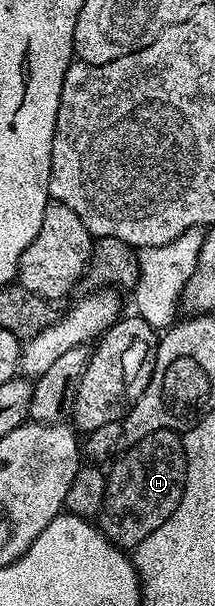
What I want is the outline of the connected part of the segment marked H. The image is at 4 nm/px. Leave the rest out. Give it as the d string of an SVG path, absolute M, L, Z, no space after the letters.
M158 429L144 440L131 443L107 471L105 504L98 527L114 545L133 550L160 528L179 506L186 487L186 453L181 435L174 430Z

